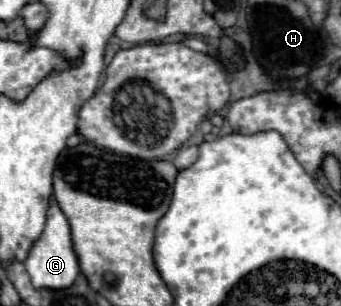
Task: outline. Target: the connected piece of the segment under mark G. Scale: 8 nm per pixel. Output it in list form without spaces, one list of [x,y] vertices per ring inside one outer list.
[[[56,202],[50,204],[46,228],[44,228],[42,236],[36,240],[36,246],[32,246],[30,256],[26,258],[24,266],[26,266],[26,272],[28,272],[30,280],[32,280],[32,286],[36,290],[42,290],[42,288],[48,288],[48,290],[64,290],[64,288],[68,288],[68,286],[74,284],[80,268],[78,268],[76,254],[72,250],[68,220],[62,214],[62,210],[56,206]]]

